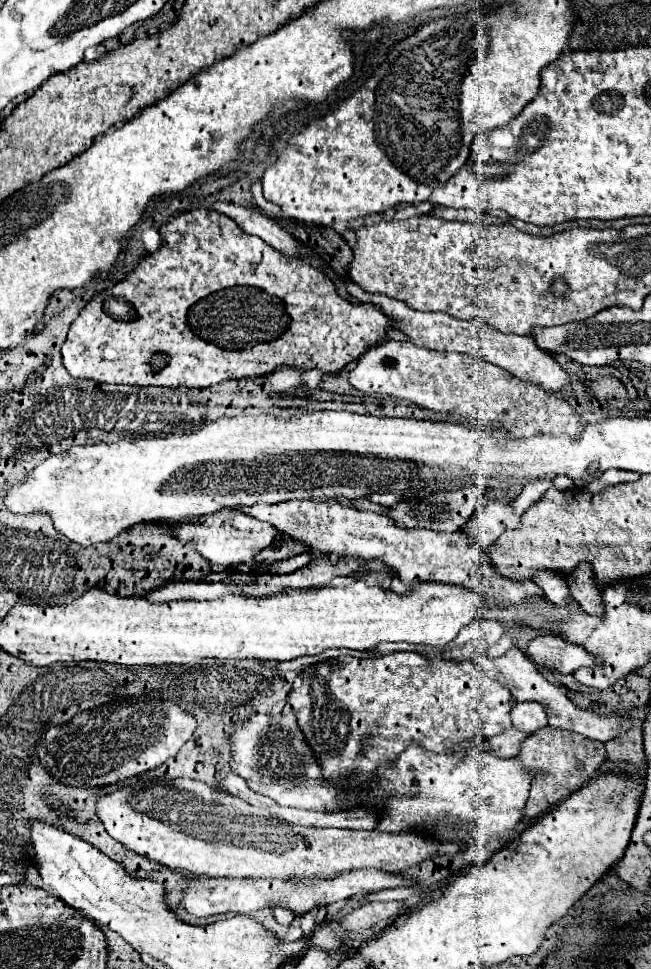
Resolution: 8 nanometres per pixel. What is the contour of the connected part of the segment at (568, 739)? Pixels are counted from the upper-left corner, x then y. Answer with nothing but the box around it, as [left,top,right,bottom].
[518,726,606,818]

